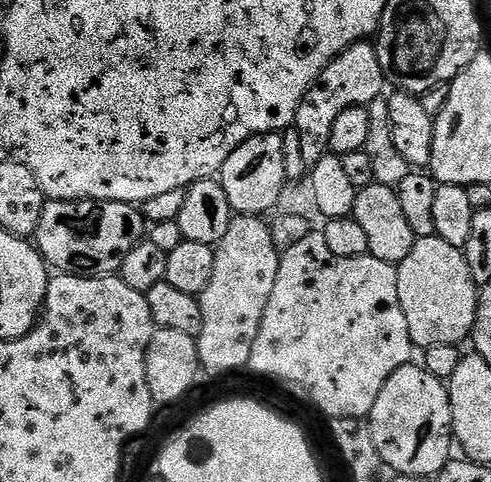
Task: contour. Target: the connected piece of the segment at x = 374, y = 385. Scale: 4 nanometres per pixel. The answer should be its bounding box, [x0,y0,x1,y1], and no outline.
[248,231,416,418]

